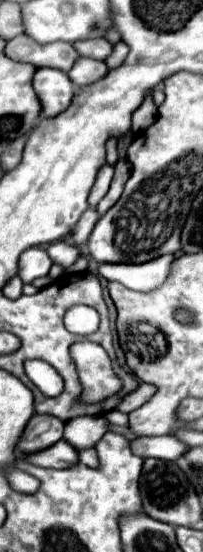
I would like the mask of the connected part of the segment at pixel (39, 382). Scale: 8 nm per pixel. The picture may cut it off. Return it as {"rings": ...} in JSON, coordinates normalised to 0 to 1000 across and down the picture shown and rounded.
{"rings":[[[187,650],[128,654],[118,665],[128,665],[128,679],[148,683],[148,690],[158,690],[217,716],[276,719],[276,716],[305,708],[305,701],[315,701],[305,683],[296,683],[296,679],[266,672],[266,665],[246,665],[227,654],[187,654]]]}

